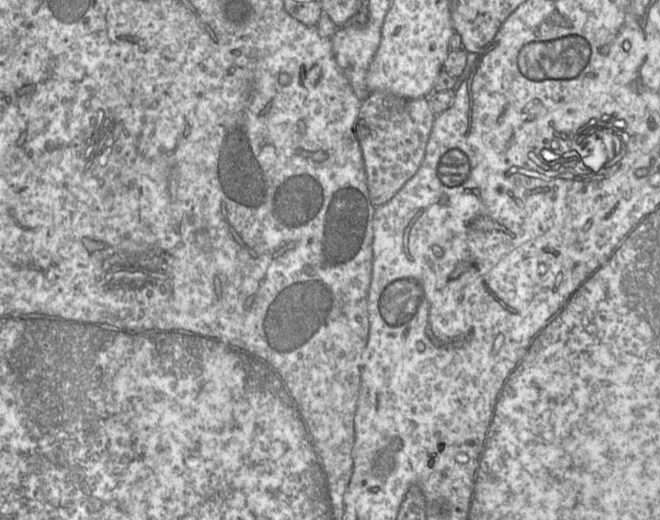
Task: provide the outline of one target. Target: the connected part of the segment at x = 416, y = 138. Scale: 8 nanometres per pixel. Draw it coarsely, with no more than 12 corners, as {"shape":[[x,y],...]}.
{"shape":[[385,91],[355,125],[370,199],[390,201],[419,169],[436,115]]}

